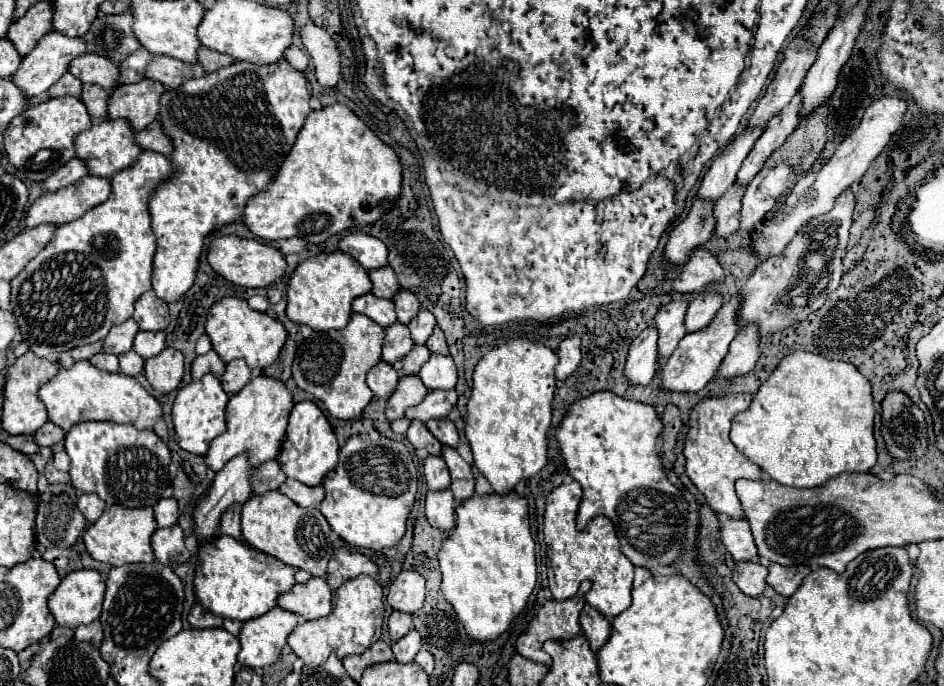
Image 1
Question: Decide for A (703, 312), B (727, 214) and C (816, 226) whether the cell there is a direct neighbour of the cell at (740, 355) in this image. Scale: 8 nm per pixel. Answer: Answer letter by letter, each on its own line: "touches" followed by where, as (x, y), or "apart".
A: apart
B: apart
C: touches (758, 328)

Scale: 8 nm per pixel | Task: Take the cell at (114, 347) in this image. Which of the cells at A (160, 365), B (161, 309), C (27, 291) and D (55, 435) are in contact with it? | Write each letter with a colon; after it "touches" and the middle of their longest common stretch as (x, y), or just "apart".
A: apart
B: touches (136, 322)
C: touches (115, 325)
D: apart

